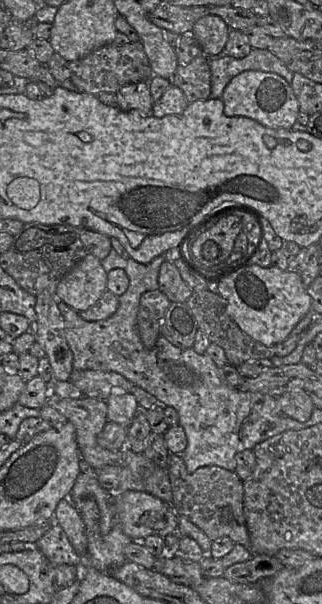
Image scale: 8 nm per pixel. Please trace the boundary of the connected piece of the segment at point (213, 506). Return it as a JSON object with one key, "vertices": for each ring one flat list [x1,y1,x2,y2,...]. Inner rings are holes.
{"vertices":[[170,454,167,469,172,486,173,500,170,506,178,516,188,518,211,541,228,537,235,544,250,547,250,537,244,515,243,481,232,471,217,467,200,467,189,473,180,455]]}

